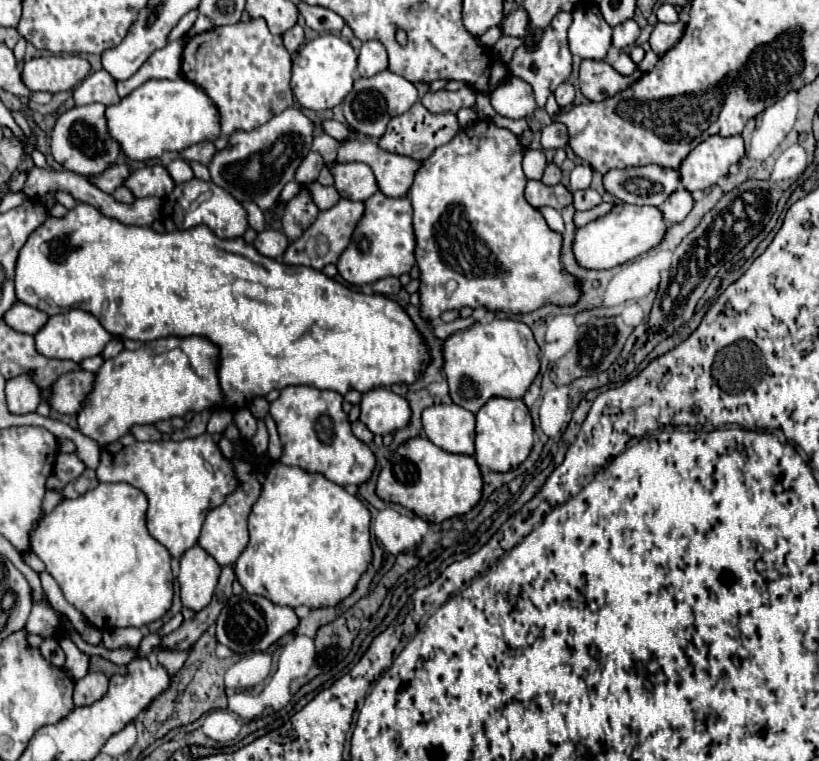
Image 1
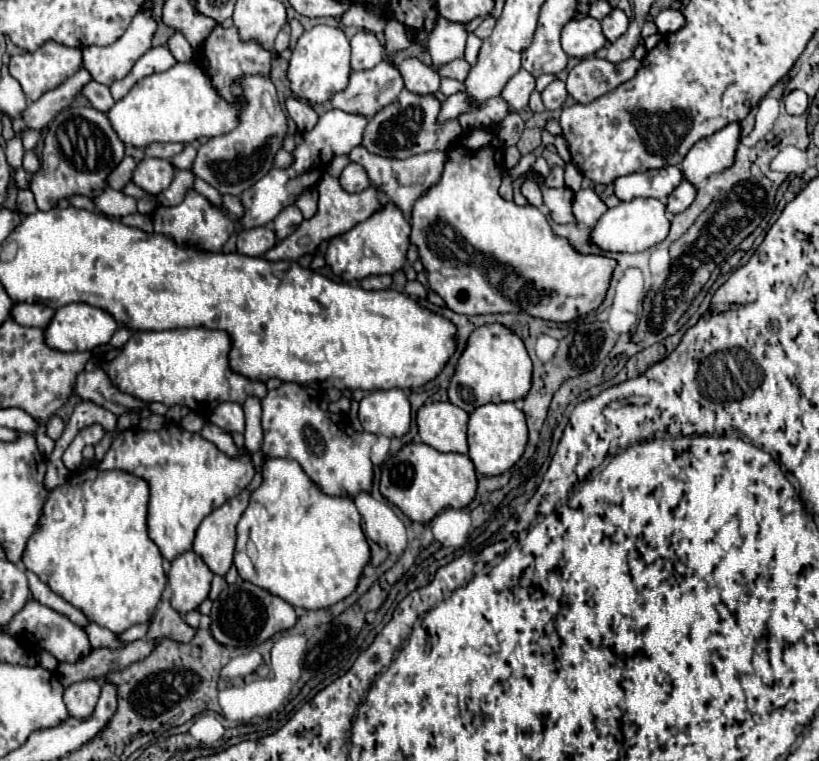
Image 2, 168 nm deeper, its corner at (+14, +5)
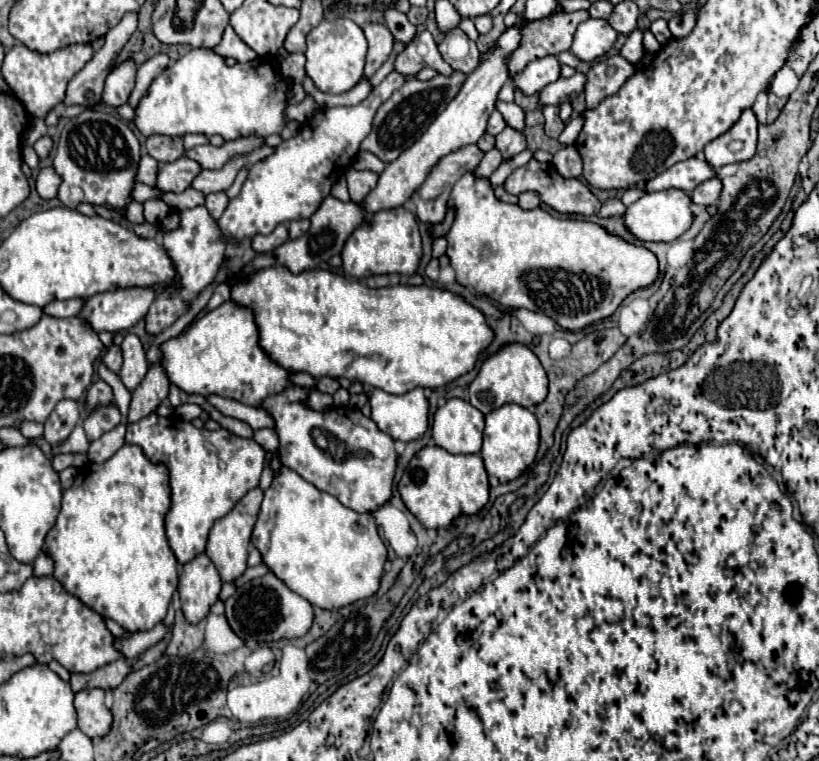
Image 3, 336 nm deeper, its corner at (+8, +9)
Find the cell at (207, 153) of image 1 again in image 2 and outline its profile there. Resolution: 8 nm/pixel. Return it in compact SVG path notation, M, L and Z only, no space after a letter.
M150 143L144 153L146 157L160 157L160 159L172 159L182 151L182 143Z

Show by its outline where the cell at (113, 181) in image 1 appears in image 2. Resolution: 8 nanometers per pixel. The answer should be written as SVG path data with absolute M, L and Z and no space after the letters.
M124 157L124 161L118 165L118 169L114 169L114 173L110 173L110 187L124 189L124 185L128 181L132 181L134 169L136 169L136 161L132 157Z

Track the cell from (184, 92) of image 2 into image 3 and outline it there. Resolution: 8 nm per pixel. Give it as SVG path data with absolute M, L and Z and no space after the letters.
M192 49L184 57L180 57L174 65L164 69L160 77L152 81L148 93L140 99L138 107L134 109L134 125L146 137L150 135L170 135L170 137L184 137L188 133L202 133L222 135L224 139L236 139L242 135L272 135L282 133L284 129L284 109L286 109L286 91L290 83L282 79L282 115L280 115L280 75L272 61L256 59L250 63L236 63L234 67L224 65L224 59L210 49Z

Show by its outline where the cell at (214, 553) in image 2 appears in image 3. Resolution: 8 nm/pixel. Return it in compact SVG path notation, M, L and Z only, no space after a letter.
M256 487L252 491L248 491L236 505L234 509L220 517L212 529L210 529L210 535L208 535L208 545L206 545L206 553L208 557L212 559L212 563L216 565L222 581L234 581L236 577L240 577L246 569L246 559L248 559L248 545L250 545L250 533L252 533L252 527L256 523L256 517L258 517L258 509L260 509L260 503L262 503L262 489Z

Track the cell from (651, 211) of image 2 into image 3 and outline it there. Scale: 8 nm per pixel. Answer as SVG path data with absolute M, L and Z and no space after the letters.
M668 189L658 193L646 193L636 203L632 203L624 213L624 227L638 241L674 241L692 225L690 197L680 189Z

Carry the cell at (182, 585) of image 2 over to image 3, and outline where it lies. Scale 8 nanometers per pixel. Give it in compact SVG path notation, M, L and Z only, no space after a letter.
M200 553L192 561L188 561L182 567L178 583L184 617L190 623L202 621L208 615L210 605L218 601L220 587L220 575L206 553Z

